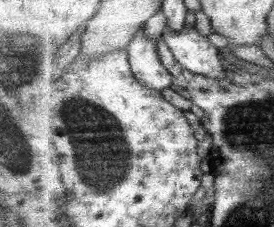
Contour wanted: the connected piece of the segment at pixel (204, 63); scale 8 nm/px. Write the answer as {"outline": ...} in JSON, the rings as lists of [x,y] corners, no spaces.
{"outline":[[[195,28],[182,32],[165,32],[161,36],[179,63],[191,73],[204,75],[214,80],[226,78],[226,71],[224,71],[224,69],[227,63],[220,59],[220,53],[218,52],[220,47],[213,45],[210,40],[208,40],[208,37],[200,35]]]}

